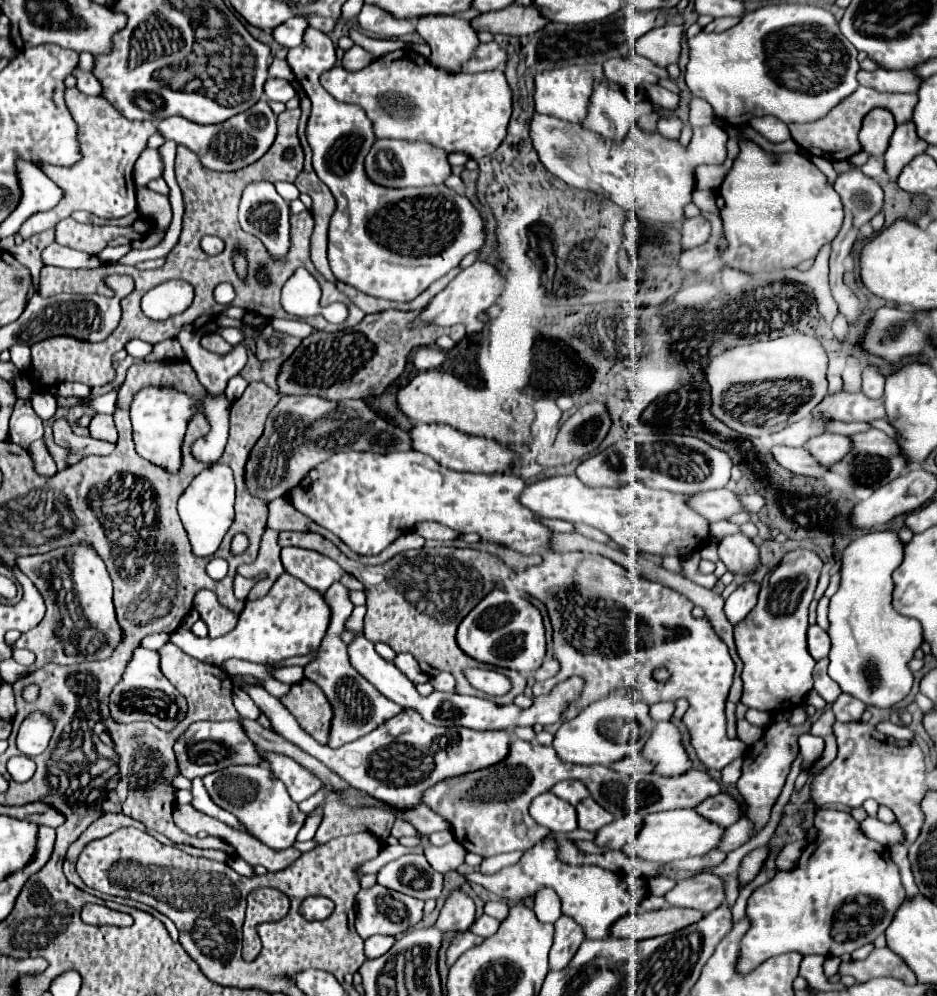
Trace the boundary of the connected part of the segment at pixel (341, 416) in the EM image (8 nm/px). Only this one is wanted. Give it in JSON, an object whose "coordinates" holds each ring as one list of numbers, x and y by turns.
{"coordinates":[[282,396,266,420,266,430,256,442,246,464,246,486,258,498,278,498,300,484,300,480,340,450,396,452,410,450,410,434,378,416,364,400,332,402,320,396]]}

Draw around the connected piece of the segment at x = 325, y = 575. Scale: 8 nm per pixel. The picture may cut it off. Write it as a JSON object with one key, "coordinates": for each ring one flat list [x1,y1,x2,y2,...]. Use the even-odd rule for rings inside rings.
{"coordinates":[[286,546,282,548,280,558,288,574,302,580,306,586,314,588,322,596,336,580,342,578,342,568,328,556,322,556,314,550]]}

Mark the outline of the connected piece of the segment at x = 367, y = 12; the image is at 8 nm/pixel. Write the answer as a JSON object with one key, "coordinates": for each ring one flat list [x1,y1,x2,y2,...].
{"coordinates":[[364,4,358,20,364,30,374,32,382,38,398,38,398,36,414,32,414,24,410,18,398,20,390,12,386,12,380,6,374,6,374,4]]}

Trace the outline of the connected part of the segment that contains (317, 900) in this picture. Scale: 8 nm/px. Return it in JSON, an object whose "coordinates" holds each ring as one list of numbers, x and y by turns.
{"coordinates":[[310,896,301,904,299,912,308,921,324,920,334,910,334,903,328,898]]}

